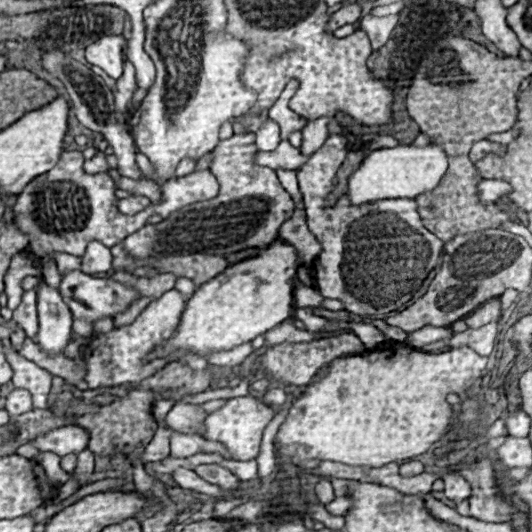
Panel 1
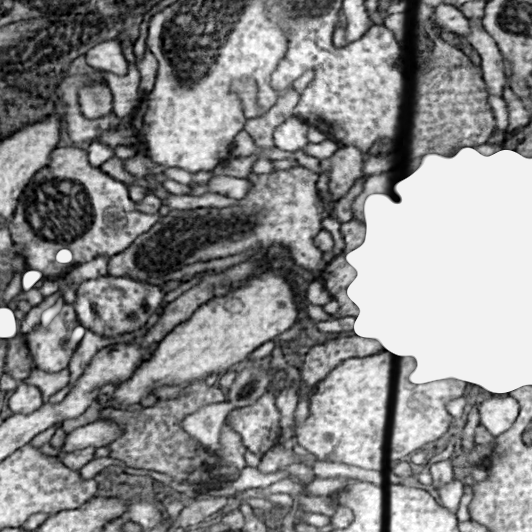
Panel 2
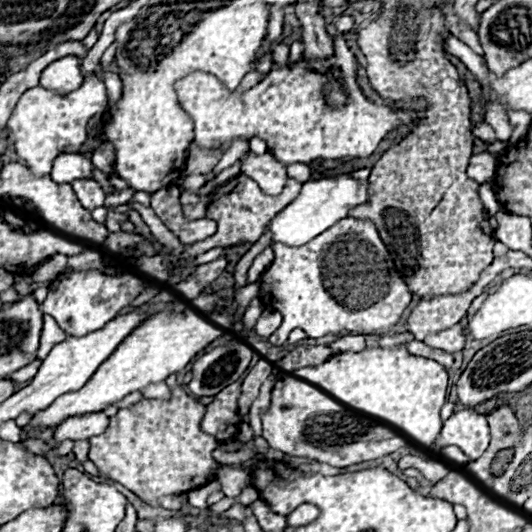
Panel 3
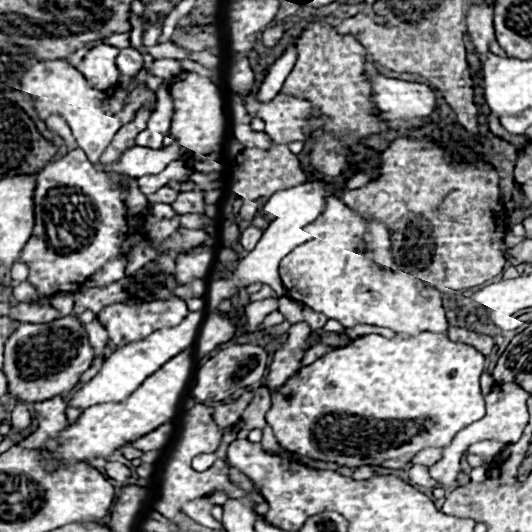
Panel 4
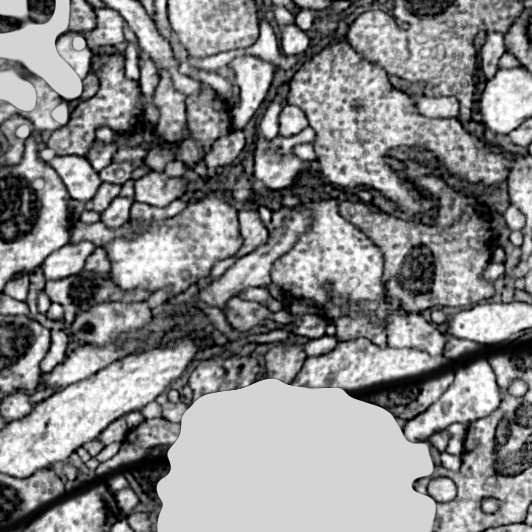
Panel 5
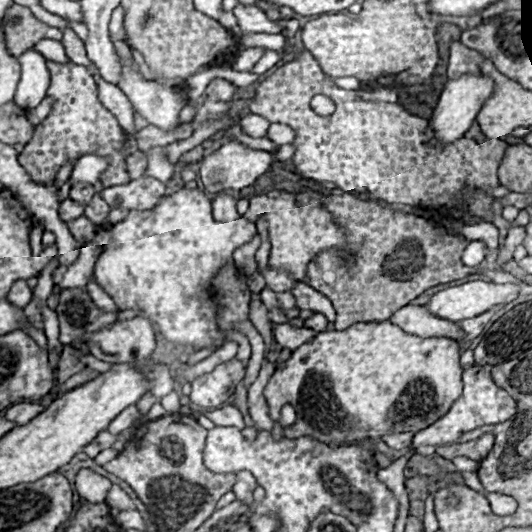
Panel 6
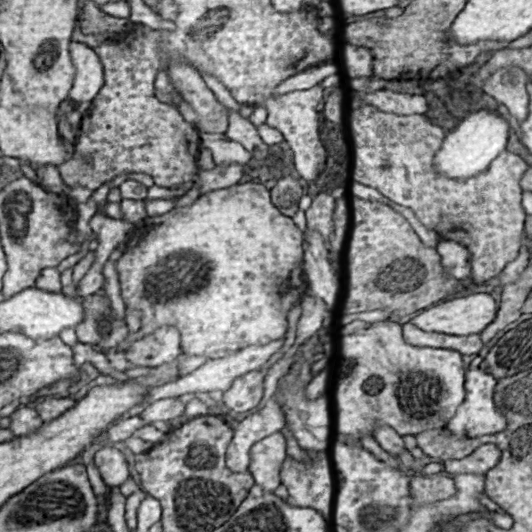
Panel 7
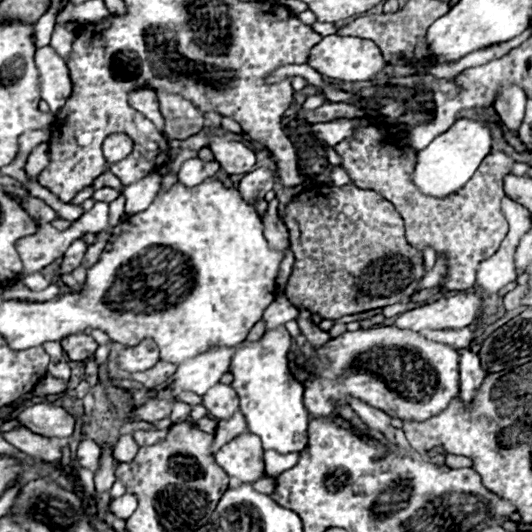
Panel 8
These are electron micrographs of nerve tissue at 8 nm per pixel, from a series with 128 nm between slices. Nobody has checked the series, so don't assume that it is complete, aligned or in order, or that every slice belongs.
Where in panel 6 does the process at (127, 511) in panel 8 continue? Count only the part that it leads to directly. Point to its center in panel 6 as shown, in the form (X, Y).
(128, 519)

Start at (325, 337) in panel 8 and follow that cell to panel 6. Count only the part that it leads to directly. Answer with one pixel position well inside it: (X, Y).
(279, 281)

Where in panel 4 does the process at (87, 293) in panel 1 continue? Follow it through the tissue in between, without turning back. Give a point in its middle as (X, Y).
(126, 323)

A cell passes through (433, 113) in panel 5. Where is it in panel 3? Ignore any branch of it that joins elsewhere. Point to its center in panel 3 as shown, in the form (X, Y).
(289, 110)

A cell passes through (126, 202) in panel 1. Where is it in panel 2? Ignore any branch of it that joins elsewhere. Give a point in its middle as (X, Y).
(151, 204)

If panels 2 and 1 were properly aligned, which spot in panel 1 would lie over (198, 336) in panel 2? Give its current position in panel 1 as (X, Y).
(182, 334)

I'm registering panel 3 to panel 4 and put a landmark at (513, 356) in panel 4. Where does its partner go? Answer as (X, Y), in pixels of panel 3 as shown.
(475, 373)

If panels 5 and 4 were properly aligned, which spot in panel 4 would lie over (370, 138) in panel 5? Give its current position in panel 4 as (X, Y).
(360, 132)

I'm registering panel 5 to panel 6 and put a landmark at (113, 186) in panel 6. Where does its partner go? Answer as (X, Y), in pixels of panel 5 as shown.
(143, 176)

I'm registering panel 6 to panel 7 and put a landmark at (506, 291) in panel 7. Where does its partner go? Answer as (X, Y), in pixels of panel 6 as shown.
(494, 277)

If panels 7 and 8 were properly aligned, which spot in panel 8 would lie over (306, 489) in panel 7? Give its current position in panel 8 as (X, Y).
(281, 489)

